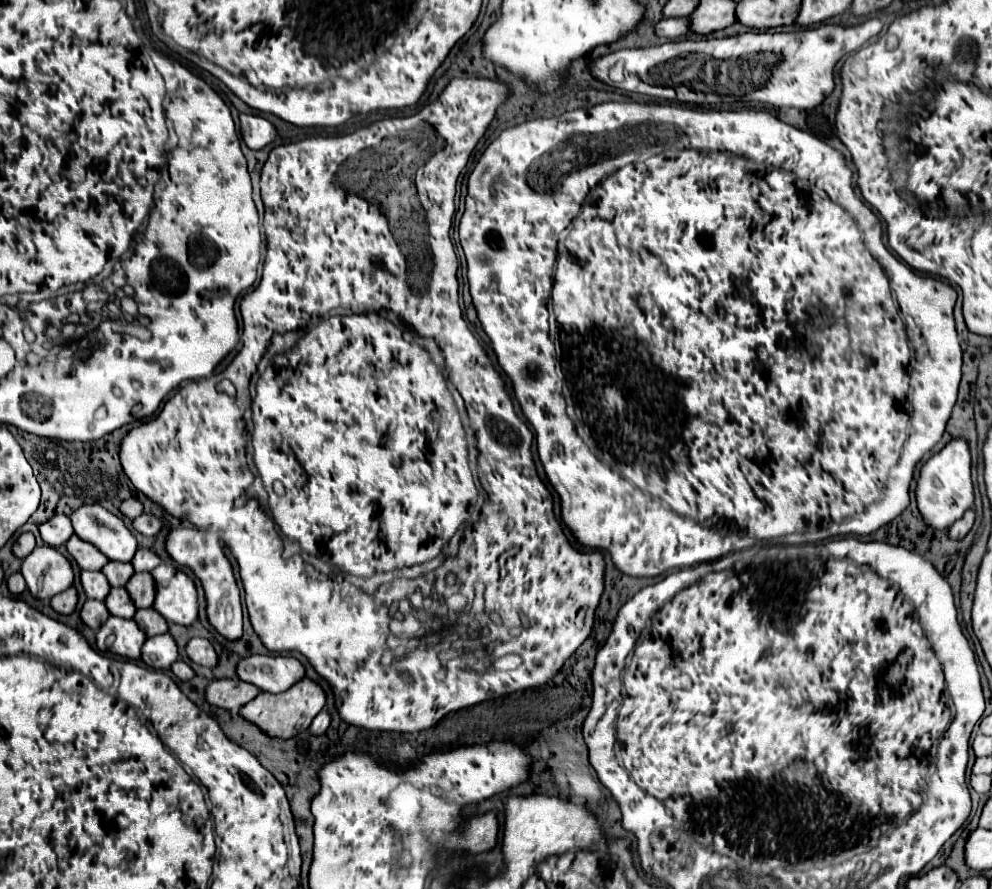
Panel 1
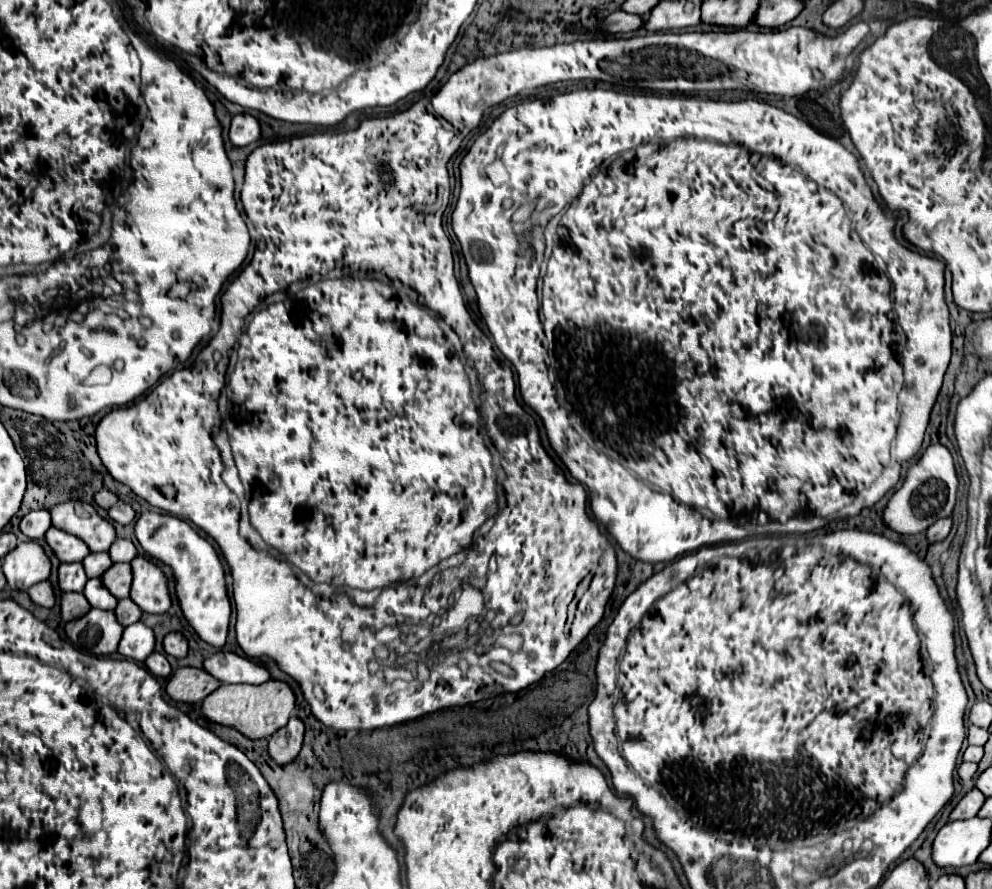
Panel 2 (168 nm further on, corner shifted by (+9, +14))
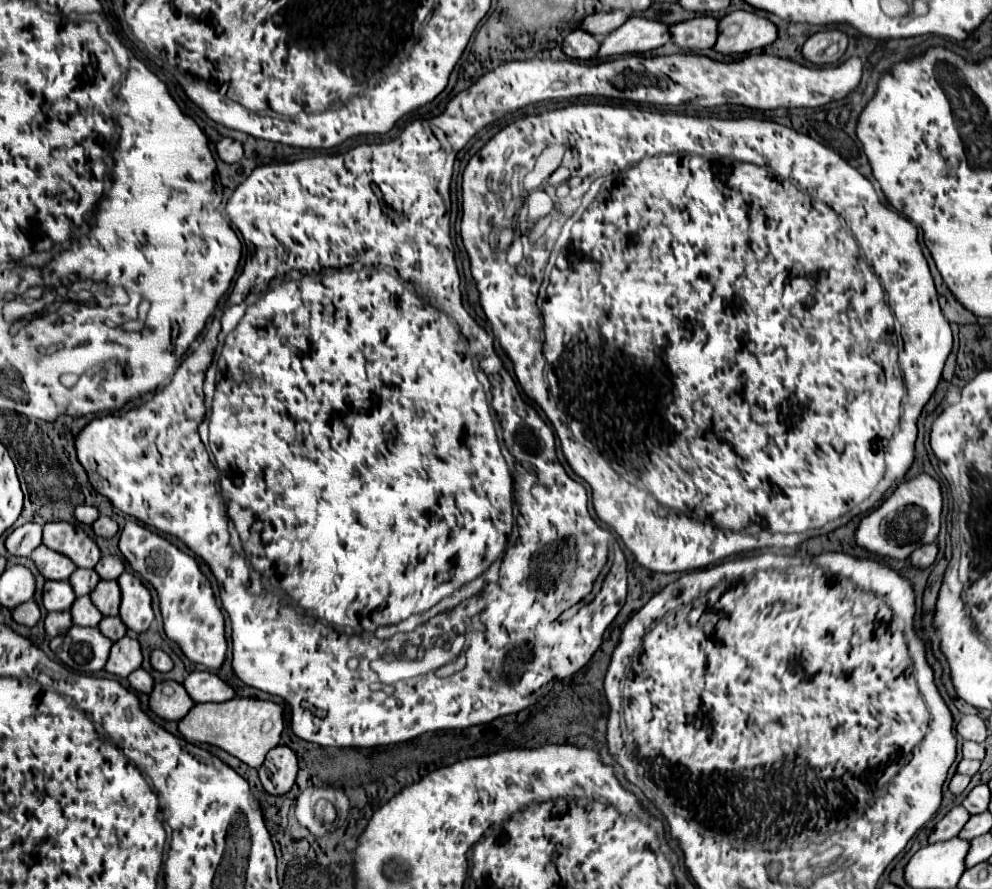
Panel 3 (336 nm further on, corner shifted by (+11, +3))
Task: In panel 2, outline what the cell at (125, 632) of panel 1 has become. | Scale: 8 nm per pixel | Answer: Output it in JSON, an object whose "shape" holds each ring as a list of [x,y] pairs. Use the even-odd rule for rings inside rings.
{"shape":[[[90,610],[86,616],[72,620],[64,626],[64,634],[74,648],[94,656],[110,656],[116,652],[122,638],[122,624],[114,612]]]}

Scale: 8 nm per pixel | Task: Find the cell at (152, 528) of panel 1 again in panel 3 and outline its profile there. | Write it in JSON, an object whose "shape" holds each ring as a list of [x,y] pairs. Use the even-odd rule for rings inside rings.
{"shape":[[[100,517],[100,519],[92,525],[92,529],[94,529],[96,535],[100,535],[100,537],[104,537],[104,539],[110,539],[110,537],[114,537],[114,535],[118,533],[118,523],[116,523],[114,519],[110,519],[110,517]]]}

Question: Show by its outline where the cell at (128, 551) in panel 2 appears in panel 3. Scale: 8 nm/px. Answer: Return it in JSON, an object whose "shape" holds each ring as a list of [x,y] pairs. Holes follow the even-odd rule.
{"shape":[[[108,555],[108,557],[102,557],[94,569],[102,579],[118,579],[126,567],[118,555]]]}

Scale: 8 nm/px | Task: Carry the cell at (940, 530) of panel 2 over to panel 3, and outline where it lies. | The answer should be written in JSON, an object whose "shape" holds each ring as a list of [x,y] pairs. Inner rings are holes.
{"shape":[[[928,543],[928,545],[918,547],[918,549],[912,553],[910,561],[912,561],[914,567],[920,567],[920,569],[922,569],[922,567],[930,567],[930,565],[934,563],[936,555],[938,555],[938,543]]]}

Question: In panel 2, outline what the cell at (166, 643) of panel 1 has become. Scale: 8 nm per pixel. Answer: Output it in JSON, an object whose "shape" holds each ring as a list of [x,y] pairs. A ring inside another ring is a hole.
{"shape":[[[136,622],[124,628],[118,652],[130,660],[144,662],[154,652],[154,642],[154,632],[142,622]]]}

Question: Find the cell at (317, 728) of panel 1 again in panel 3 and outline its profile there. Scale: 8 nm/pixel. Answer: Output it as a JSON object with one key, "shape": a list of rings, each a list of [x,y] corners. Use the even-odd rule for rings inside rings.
{"shape":[[[276,745],[268,751],[266,761],[258,769],[262,785],[268,793],[288,793],[294,785],[296,773],[298,773],[298,757],[292,747],[288,745]]]}

